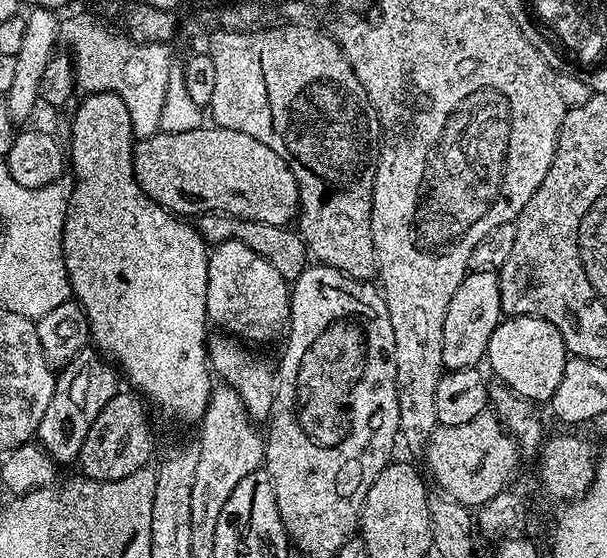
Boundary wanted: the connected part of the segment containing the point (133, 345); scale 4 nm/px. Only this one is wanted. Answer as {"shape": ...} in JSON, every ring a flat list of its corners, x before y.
{"shape":[[92,93,82,99,70,125,68,161,72,169,74,165,74,190,62,232,62,254,70,292,86,313,93,348,113,363,125,380,126,377,130,380,131,390,141,394,166,417,201,422,212,392,206,333,210,262,207,242,189,220,157,205,134,181,131,153,136,138,124,99,115,93]]}

